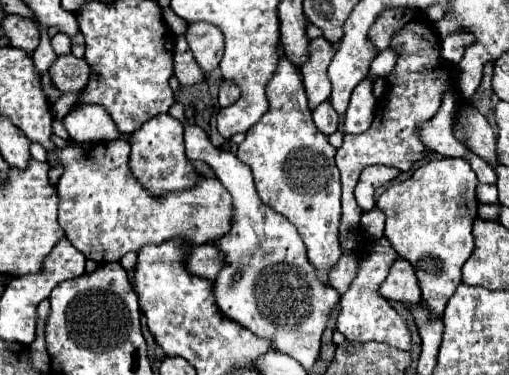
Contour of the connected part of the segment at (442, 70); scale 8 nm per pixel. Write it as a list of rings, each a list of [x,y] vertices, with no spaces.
[[[427,18],[413,20],[393,34],[391,48],[397,52],[397,62],[395,68],[385,78],[383,96],[377,98],[375,120],[367,132],[347,134],[343,146],[337,150],[337,168],[341,172],[342,186],[339,242],[347,254],[359,248],[357,232],[359,232],[361,208],[353,196],[353,188],[363,168],[383,164],[407,172],[415,162],[425,160],[431,154],[431,150],[419,138],[419,128],[437,114],[443,102],[443,94],[449,90],[457,90],[457,74],[459,74],[457,64],[451,64],[445,58],[441,58],[439,42],[441,38],[435,32],[433,24],[427,22]]]

